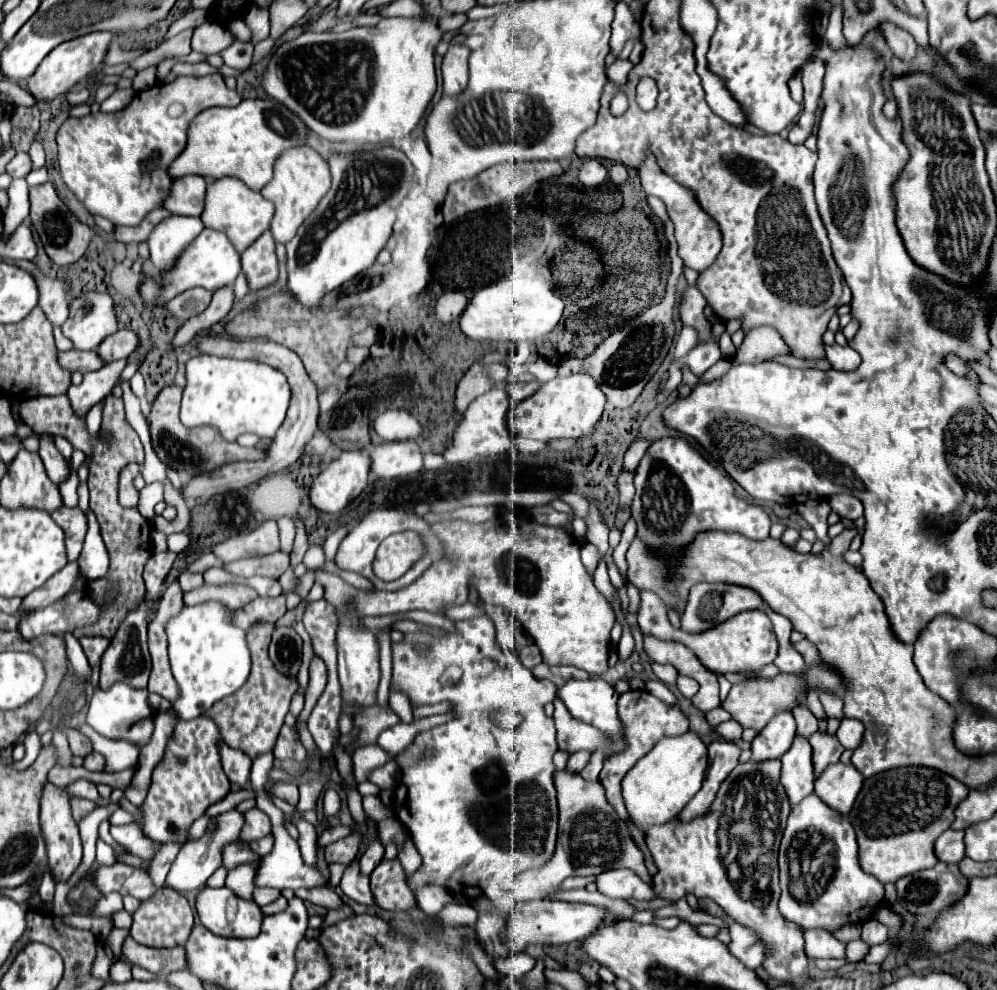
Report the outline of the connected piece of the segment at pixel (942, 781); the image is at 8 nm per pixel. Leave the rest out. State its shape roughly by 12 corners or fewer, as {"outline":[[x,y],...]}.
{"outline":[[921,765],[865,779],[849,813],[881,883],[937,865],[969,787]]}

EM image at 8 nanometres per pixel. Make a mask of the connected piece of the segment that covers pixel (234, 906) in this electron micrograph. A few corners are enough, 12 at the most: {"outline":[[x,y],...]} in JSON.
{"outline":[[227,887],[201,889],[197,913],[223,937],[257,937],[261,907]]}

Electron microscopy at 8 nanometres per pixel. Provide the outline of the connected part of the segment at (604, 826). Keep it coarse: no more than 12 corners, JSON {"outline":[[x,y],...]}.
{"outline":[[555,773],[553,857],[511,883],[545,899],[571,875],[633,869],[653,883],[599,781]]}

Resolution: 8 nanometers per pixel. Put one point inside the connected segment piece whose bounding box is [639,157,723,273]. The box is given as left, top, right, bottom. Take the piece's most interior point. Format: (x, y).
(699, 239)

